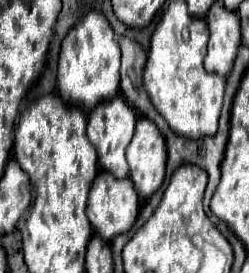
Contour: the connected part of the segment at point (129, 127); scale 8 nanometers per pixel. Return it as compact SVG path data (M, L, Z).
M115 96L115 100L107 100L107 104L99 104L99 108L89 112L87 136L91 144L95 144L97 148L99 166L111 172L115 178L125 178L129 174L129 164L125 160L125 148L131 142L133 132L135 132L135 112L121 96Z

